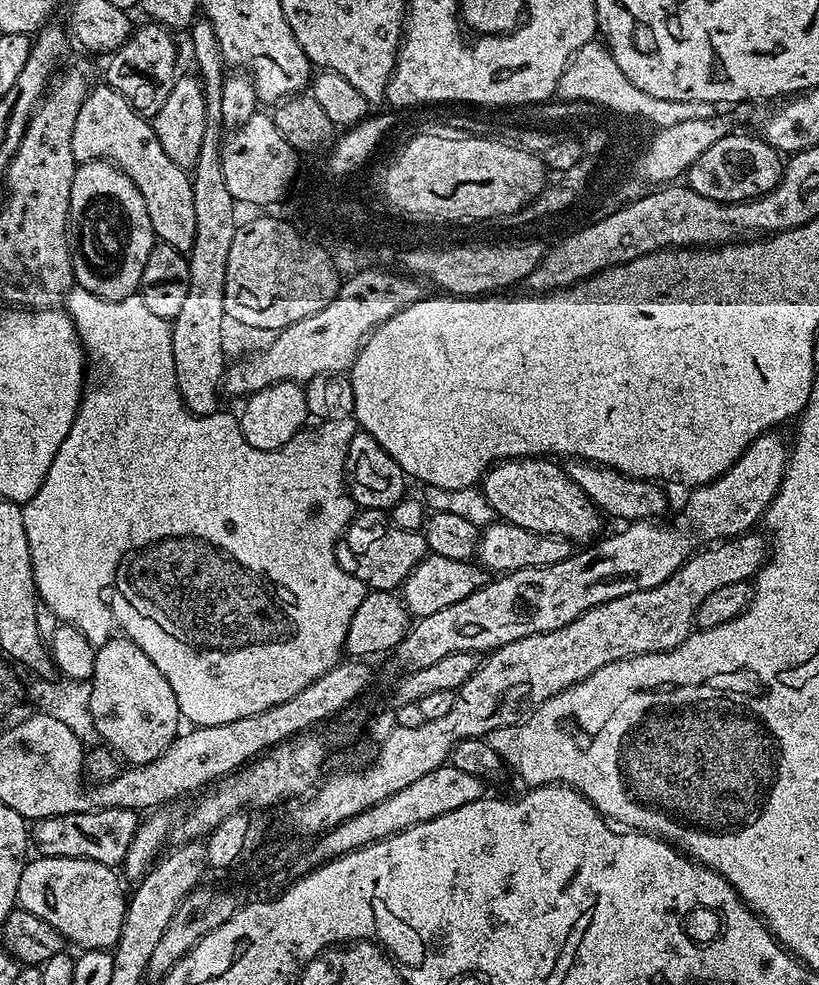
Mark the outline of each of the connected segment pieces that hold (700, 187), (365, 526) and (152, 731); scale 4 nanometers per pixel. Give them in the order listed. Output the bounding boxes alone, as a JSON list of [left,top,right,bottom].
[[687,135,785,204],[338,509,429,592],[90,638,182,766]]

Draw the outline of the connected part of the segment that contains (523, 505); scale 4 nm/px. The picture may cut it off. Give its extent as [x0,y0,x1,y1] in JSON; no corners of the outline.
[482,458,602,542]

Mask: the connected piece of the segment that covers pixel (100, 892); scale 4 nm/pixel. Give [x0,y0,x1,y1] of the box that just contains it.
[16,856,129,950]

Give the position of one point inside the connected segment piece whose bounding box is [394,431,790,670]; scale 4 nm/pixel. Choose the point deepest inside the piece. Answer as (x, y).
(513, 605)

